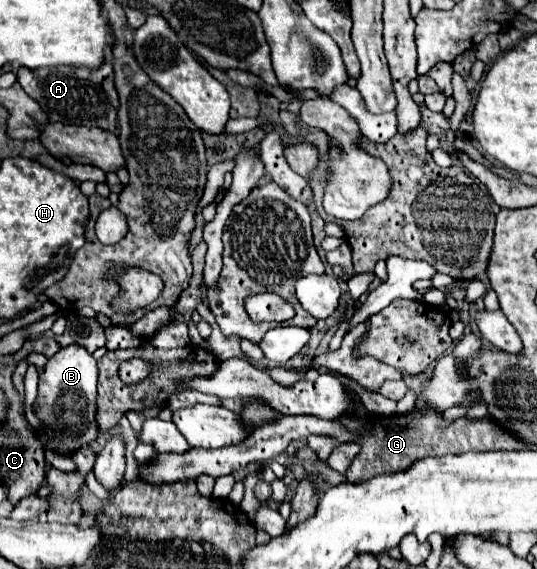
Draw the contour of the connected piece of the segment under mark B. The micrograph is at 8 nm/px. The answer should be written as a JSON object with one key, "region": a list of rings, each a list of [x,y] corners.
{"region":[[[67,345],[59,349],[45,365],[39,381],[39,409],[37,417],[43,421],[43,431],[51,439],[51,445],[61,455],[69,457],[69,453],[77,451],[83,445],[89,445],[97,439],[97,423],[95,423],[95,397],[97,397],[97,359],[81,345]]]}

